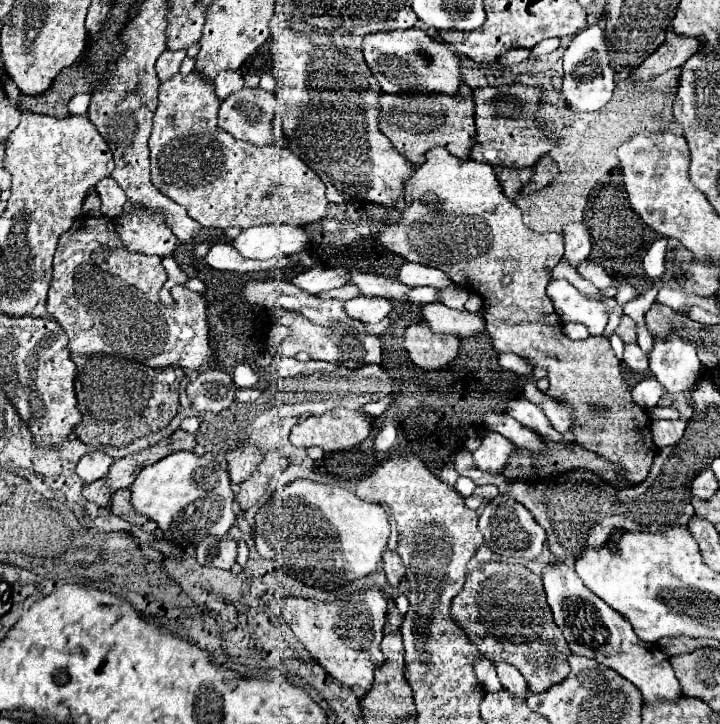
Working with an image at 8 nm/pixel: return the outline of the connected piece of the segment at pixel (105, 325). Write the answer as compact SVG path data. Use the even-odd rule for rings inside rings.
M80 216L70 230L66 230L60 240L52 262L52 284L48 290L46 310L60 322L68 340L72 354L116 354L124 358L134 358L152 368L180 366L190 370L208 368L212 350L208 346L208 320L204 298L185 285L171 288L174 304L164 306L158 298L162 284L166 282L166 270L160 258L150 258L146 254L128 252L120 238L116 236L116 224L108 218Z

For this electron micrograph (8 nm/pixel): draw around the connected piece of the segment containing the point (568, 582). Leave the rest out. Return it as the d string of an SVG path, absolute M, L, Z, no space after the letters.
M564 562L546 566L546 570L542 572L542 580L554 622L562 630L572 654L594 658L606 668L616 670L642 692L646 702L676 700L682 694L668 656L656 644L642 642L634 634L632 626L614 608L604 604L604 600L596 598L594 592L588 592L572 566Z

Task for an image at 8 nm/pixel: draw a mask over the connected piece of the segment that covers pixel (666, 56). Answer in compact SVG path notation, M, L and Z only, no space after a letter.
M668 30L664 44L654 54L650 54L638 68L630 70L630 74L636 76L636 80L652 80L652 76L660 76L670 68L682 66L688 56L698 52L698 48L700 44L696 38L680 36Z

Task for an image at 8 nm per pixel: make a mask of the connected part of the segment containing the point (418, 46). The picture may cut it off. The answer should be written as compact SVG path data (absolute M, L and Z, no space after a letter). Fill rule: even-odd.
M390 30L390 32L374 32L364 36L362 54L376 76L382 92L398 94L398 92L444 92L454 94L462 84L460 74L460 58L450 52L444 44L436 42L424 30Z

